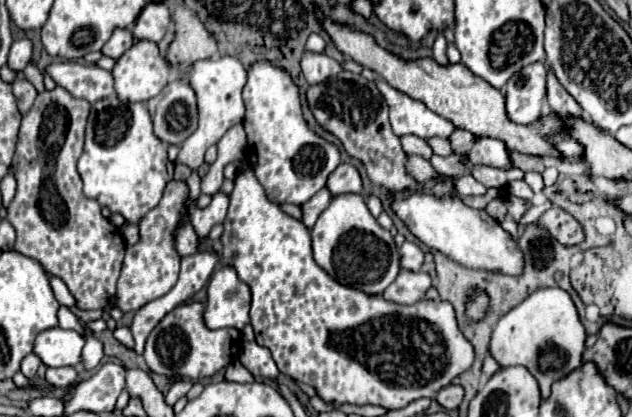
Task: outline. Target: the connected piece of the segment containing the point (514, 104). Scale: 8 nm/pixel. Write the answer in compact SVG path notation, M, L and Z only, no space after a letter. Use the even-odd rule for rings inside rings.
M534 62L512 76L504 86L506 114L516 124L536 124L542 118L546 98L546 68Z

